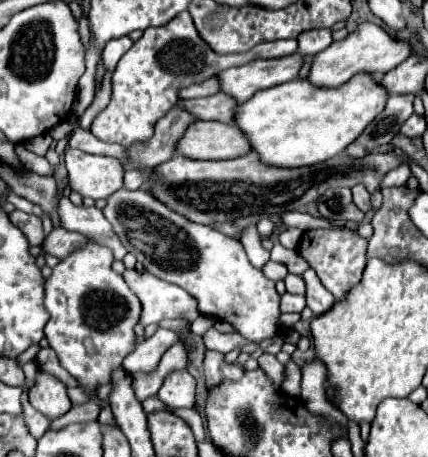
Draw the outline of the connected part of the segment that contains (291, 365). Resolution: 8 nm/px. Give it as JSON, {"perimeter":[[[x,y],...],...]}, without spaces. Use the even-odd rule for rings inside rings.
{"perimeter":[[[295,361],[285,363],[285,377],[281,383],[281,391],[287,393],[289,397],[299,397],[299,385],[301,385],[301,369],[295,365]]]}

